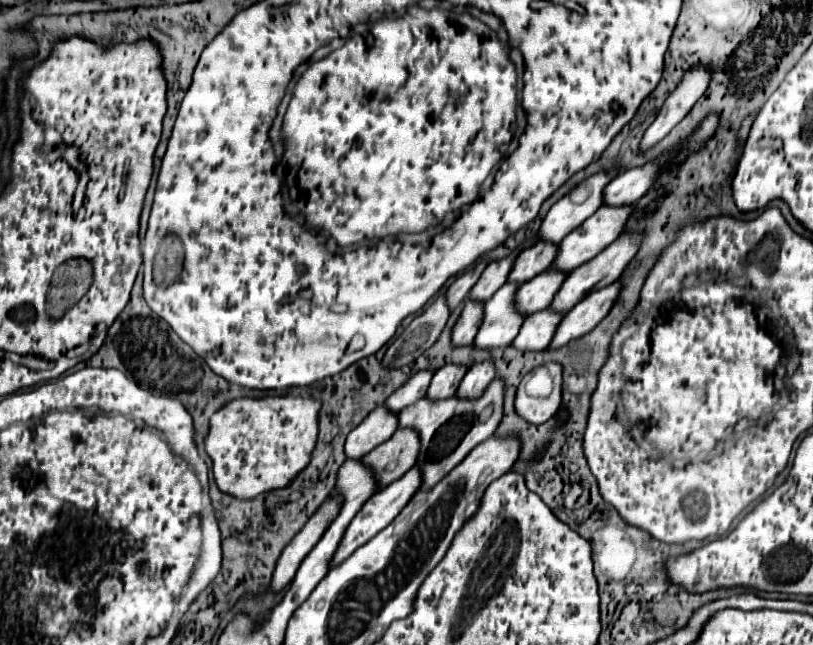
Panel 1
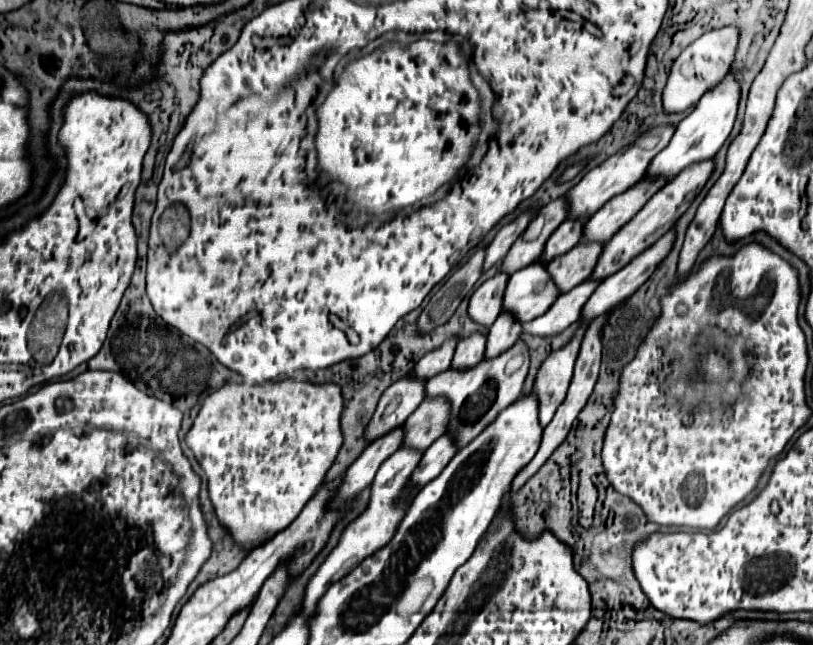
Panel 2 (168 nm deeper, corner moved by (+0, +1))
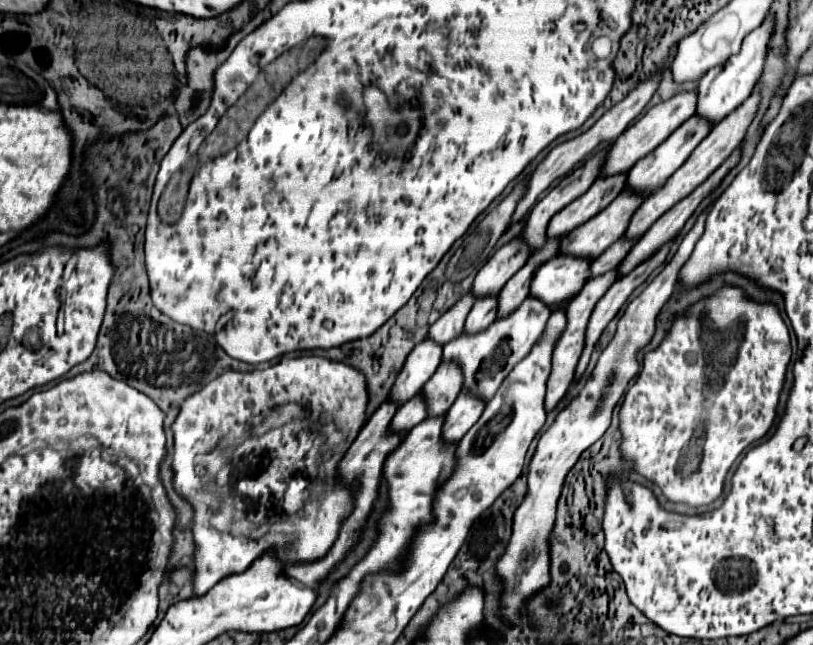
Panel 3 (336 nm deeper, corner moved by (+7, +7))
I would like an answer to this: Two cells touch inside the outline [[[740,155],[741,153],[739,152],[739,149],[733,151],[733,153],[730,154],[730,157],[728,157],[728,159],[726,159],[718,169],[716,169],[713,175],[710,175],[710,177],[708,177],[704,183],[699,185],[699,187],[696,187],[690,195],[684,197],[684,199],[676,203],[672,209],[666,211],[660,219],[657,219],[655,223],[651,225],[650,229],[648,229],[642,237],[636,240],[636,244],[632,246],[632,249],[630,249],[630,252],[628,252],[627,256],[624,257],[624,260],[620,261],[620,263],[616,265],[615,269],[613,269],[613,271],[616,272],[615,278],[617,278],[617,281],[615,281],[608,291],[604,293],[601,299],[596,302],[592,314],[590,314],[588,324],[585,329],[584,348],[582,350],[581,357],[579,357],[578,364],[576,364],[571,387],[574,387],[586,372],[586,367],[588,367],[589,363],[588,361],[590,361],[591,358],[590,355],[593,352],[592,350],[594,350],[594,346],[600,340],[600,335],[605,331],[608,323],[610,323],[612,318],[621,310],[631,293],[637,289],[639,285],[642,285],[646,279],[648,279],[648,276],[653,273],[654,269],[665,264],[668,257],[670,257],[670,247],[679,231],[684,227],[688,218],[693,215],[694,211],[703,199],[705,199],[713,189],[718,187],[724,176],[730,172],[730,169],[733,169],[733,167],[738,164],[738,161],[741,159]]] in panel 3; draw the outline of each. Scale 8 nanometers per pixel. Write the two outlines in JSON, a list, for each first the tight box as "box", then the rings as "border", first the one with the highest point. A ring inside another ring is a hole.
[{"box":[613,149,741,278],"border":[[[739,149],[733,151],[733,153],[730,154],[730,157],[728,157],[728,159],[726,159],[726,161],[724,161],[718,169],[716,169],[713,175],[710,175],[710,177],[708,177],[704,183],[699,185],[699,187],[696,187],[690,195],[687,195],[687,197],[684,197],[682,201],[676,203],[672,209],[666,211],[660,219],[657,219],[655,223],[651,225],[650,229],[648,229],[642,237],[636,240],[636,244],[632,246],[632,249],[630,249],[630,252],[628,252],[627,256],[624,257],[624,260],[620,261],[620,263],[616,265],[615,269],[613,269],[613,271],[616,272],[615,278],[628,275],[628,273],[634,271],[640,263],[644,262],[645,259],[652,257],[658,249],[663,247],[663,245],[667,245],[669,241],[674,241],[679,231],[681,231],[682,227],[684,227],[686,221],[688,221],[688,218],[693,215],[694,211],[703,199],[705,199],[705,197],[711,193],[713,189],[718,187],[724,176],[730,172],[730,169],[733,169],[733,167],[738,164],[738,161],[741,159],[740,155],[741,153],[739,152]]]},{"box":[571,241,673,387],"border":[[[669,241],[667,245],[663,245],[652,257],[649,259],[645,259],[644,262],[640,263],[634,271],[631,271],[628,273],[628,275],[624,275],[624,277],[617,278],[617,281],[614,282],[614,284],[604,293],[604,295],[601,297],[601,299],[596,302],[596,305],[592,311],[592,314],[590,314],[588,324],[585,329],[585,343],[584,348],[581,353],[581,357],[579,357],[578,364],[576,364],[576,369],[574,373],[574,378],[571,383],[571,387],[574,387],[580,379],[583,377],[583,374],[586,372],[586,367],[588,367],[588,361],[590,361],[591,353],[594,350],[594,346],[596,343],[600,340],[600,335],[602,335],[602,332],[605,331],[608,323],[612,320],[612,318],[618,313],[618,311],[621,310],[621,308],[626,303],[626,300],[630,297],[631,293],[639,287],[639,285],[642,285],[646,279],[648,279],[648,276],[653,273],[654,269],[657,269],[658,266],[663,266],[665,264],[666,260],[668,260],[668,257],[670,257],[669,251],[670,247],[672,245],[673,241]]]}]

